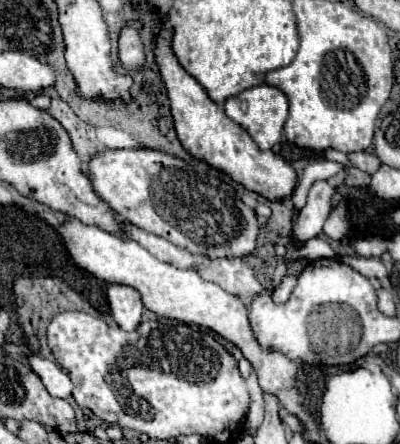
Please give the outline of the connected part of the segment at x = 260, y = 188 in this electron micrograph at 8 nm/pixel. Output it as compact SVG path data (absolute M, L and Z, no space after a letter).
M158 27L158 33L154 35L154 57L156 65L160 69L162 81L168 89L170 99L170 111L174 117L174 127L178 133L178 139L182 147L198 161L208 163L210 167L226 173L232 177L232 181L244 185L248 191L254 191L258 195L264 195L266 199L284 199L294 191L296 185L296 171L276 153L272 151L260 151L258 145L252 141L252 137L242 129L238 123L234 123L226 113L224 107L214 103L204 87L184 71L184 67L178 63L170 39L174 31L166 27Z

